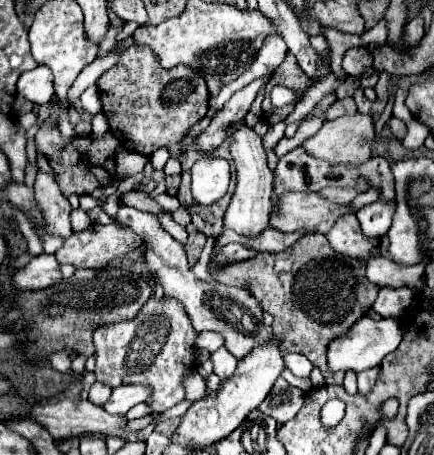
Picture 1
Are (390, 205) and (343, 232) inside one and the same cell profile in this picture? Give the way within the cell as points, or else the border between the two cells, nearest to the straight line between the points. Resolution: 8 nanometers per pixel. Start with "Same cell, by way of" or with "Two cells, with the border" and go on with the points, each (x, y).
Two cells, with the border (356, 214), (358, 221), (361, 223), (361, 228), (364, 230), (364, 233), (366, 235), (369, 235), (370, 237), (381, 237)

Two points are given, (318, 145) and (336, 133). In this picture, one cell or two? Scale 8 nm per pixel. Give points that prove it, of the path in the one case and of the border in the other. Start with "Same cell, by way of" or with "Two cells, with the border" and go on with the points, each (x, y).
Same cell, by way of (327, 142)

